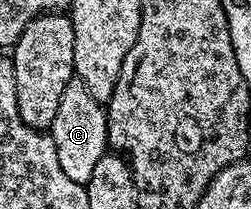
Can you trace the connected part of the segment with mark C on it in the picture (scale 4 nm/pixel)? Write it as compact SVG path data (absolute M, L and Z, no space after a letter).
M76 78L70 80L68 86L64 86L64 94L60 94L60 106L56 109L56 118L49 126L48 135L54 139L56 158L60 158L60 170L64 170L72 182L86 185L88 178L92 178L96 162L107 155L107 134L105 107L98 104L92 94L88 94L84 82Z

